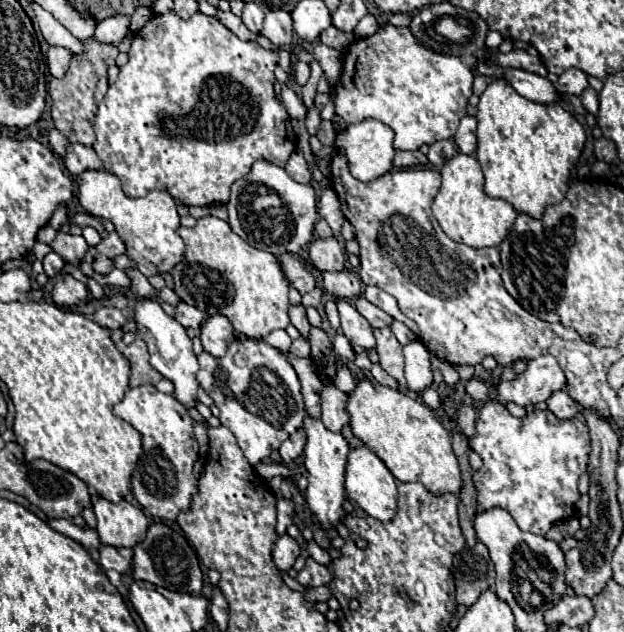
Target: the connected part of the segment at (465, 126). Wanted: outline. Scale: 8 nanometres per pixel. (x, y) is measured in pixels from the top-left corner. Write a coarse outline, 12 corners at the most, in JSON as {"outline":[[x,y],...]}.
{"outline":[[476,118],[460,120],[454,142],[462,154],[476,150]]}

